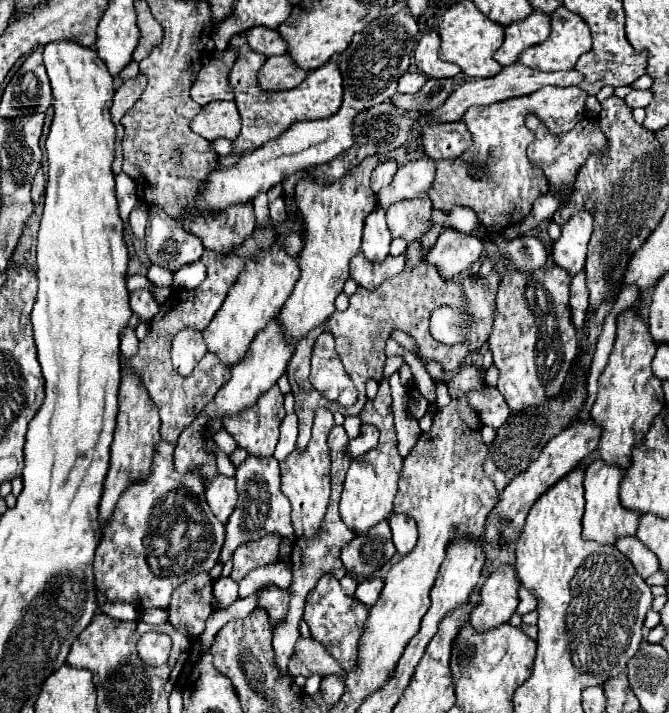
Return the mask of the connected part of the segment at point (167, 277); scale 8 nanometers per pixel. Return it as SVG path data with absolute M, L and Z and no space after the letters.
M151 266L149 272L147 272L147 278L157 284L157 286L171 286L173 282L173 272L169 268L163 268L163 266Z

